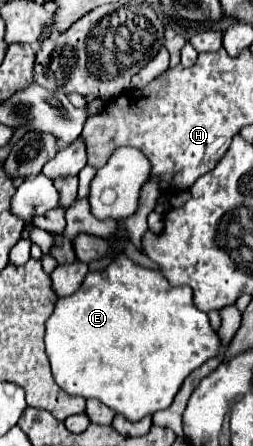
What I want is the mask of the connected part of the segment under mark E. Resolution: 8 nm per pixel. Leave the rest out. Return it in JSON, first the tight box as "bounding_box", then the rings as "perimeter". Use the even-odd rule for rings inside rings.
{"bounding_box":[44,254,222,422],"perimeter":[[[118,254],[102,272],[88,272],[78,292],[58,298],[52,316],[46,320],[44,342],[54,380],[64,392],[96,398],[132,422],[168,408],[182,380],[222,350],[222,340],[212,330],[206,312],[194,306],[192,290],[170,286],[160,272],[134,264],[126,254]]]}

